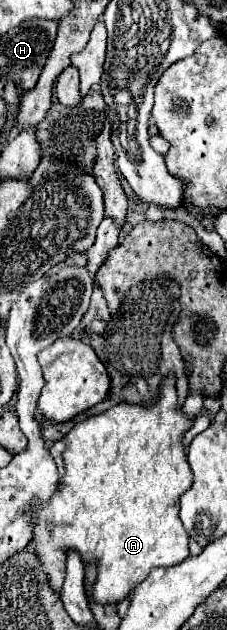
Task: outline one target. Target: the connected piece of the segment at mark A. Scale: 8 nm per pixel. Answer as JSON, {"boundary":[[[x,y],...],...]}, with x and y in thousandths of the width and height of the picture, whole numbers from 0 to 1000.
{"boundary":[[[736,597],[692,641],[656,648],[515,641],[454,657],[330,673],[216,711],[260,743],[260,768],[242,787],[163,810],[163,844],[145,844],[137,870],[242,943],[278,933],[286,883],[304,870],[348,876],[374,895],[419,895],[427,914],[410,924],[374,927],[374,940],[410,956],[454,962],[551,952],[674,902],[744,902],[833,883],[833,854],[789,825],[789,787],[841,771],[841,743],[797,708],[797,692],[850,670],[806,654],[780,654],[771,644],[771,603],[762,597]]]}

